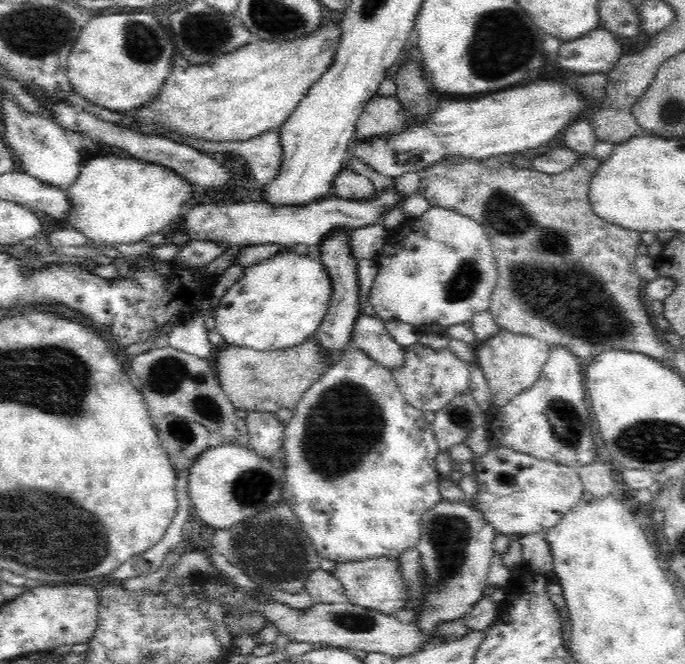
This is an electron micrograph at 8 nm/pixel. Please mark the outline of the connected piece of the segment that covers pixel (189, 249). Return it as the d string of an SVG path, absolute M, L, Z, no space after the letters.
M191 240L182 247L181 251L175 255L173 261L182 265L190 265L192 267L202 267L217 257L221 256L231 246L228 244L216 244L210 240Z

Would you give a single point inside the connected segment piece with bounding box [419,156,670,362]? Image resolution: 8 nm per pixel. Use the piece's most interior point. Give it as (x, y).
(566, 276)

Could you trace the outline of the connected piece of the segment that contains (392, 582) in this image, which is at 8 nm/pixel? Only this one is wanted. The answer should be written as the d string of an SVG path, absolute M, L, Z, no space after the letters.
M366 557L359 561L341 562L331 573L343 584L349 603L355 606L391 615L404 609L409 602L407 586L400 573L399 557Z

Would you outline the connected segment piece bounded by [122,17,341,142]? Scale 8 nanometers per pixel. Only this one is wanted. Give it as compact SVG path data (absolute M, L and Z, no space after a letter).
M324 17L322 24L319 25L319 29L316 29L314 32L308 33L307 35L308 36L304 36L304 38L300 38L300 40L286 40L286 42L264 42L258 39L243 48L237 49L231 54L219 54L218 57L212 58L208 64L202 64L202 66L199 64L188 66L187 61L183 58L175 59L170 74L166 77L165 83L161 86L157 96L153 100L144 104L144 106L141 106L140 109L132 111L137 124L132 126L122 125L122 127L134 129L134 131L144 135L166 137L172 140L176 137L176 141L178 142L183 142L186 137L202 140L206 139L206 141L236 142L250 140L267 130L272 130L272 128L280 128L284 125L284 122L287 122L287 119L294 114L298 104L300 104L300 101L305 97L305 94L308 94L309 89L320 80L320 77L328 70L328 67L332 62L334 62L336 50L338 49L341 40L341 25L338 25L336 22L332 22L332 20L328 20L328 18Z

